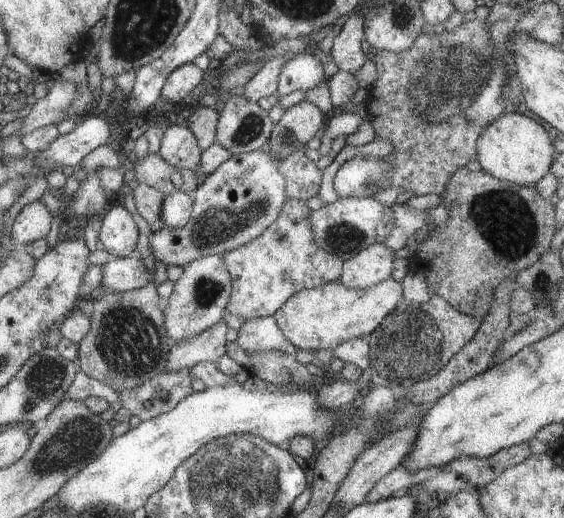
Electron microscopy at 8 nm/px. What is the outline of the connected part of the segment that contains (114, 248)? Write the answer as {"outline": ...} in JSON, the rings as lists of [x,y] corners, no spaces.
{"outline":[[[113,207],[101,222],[99,244],[115,258],[129,258],[137,243],[137,227],[128,209]]]}

